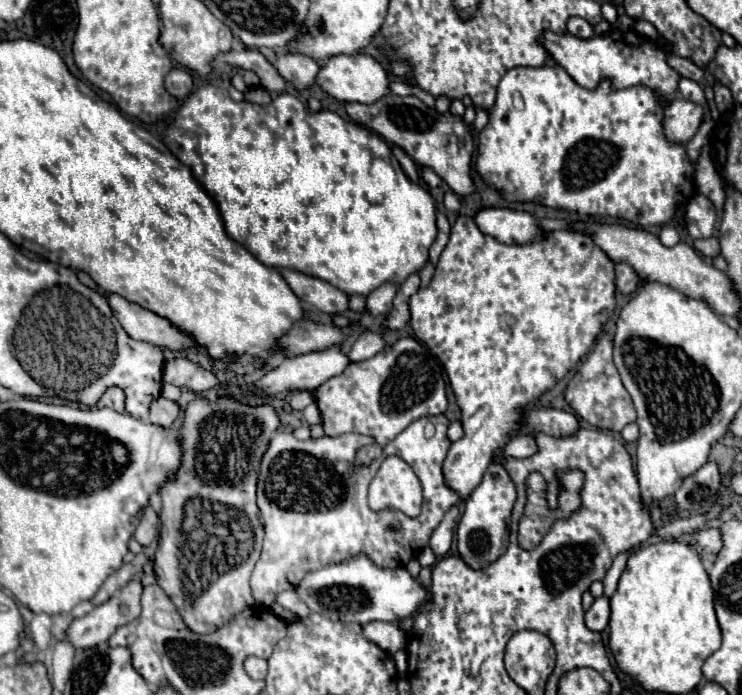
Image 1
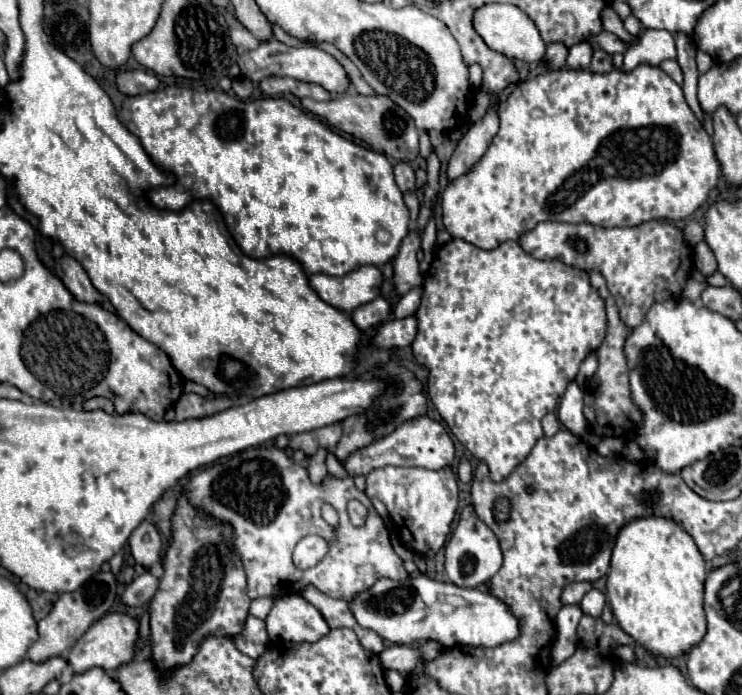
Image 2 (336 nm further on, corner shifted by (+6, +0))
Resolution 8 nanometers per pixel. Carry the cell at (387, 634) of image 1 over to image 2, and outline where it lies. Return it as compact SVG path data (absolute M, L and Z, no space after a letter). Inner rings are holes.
M286 594L274 600L266 618L270 640L282 638L286 642L318 642L330 632L322 614L300 594Z

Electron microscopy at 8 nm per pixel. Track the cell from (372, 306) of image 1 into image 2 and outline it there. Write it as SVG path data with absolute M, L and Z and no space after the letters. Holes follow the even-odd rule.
M410 230L410 234L404 238L400 252L394 260L394 286L398 296L406 294L410 288L416 288L422 284L420 266L416 260L416 252L420 248L420 234Z

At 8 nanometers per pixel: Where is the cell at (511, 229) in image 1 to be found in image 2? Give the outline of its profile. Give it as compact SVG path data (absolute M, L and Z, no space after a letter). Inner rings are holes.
M550 220L524 232L518 244L538 260L562 260L586 272L600 272L616 300L620 320L630 328L644 320L654 302L678 298L692 272L692 254L682 230L662 220L650 220L636 228L602 228L588 222L566 224Z

